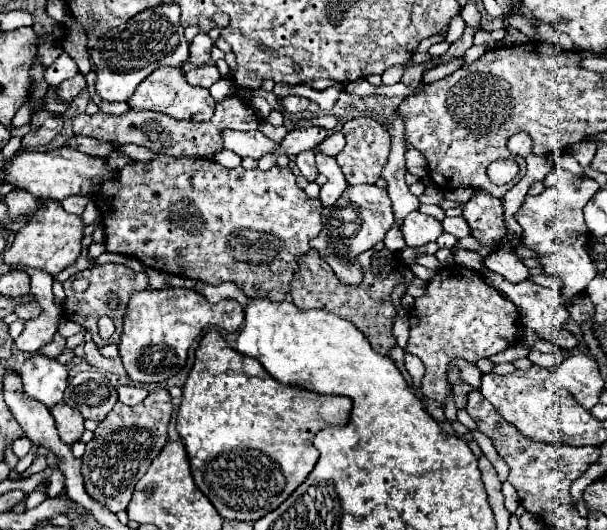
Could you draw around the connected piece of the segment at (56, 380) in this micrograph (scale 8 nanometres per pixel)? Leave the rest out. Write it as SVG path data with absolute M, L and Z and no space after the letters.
M30 355L22 363L20 377L24 383L24 391L44 403L46 407L54 407L62 401L62 393L68 385L68 371L58 359L50 359L46 355Z

